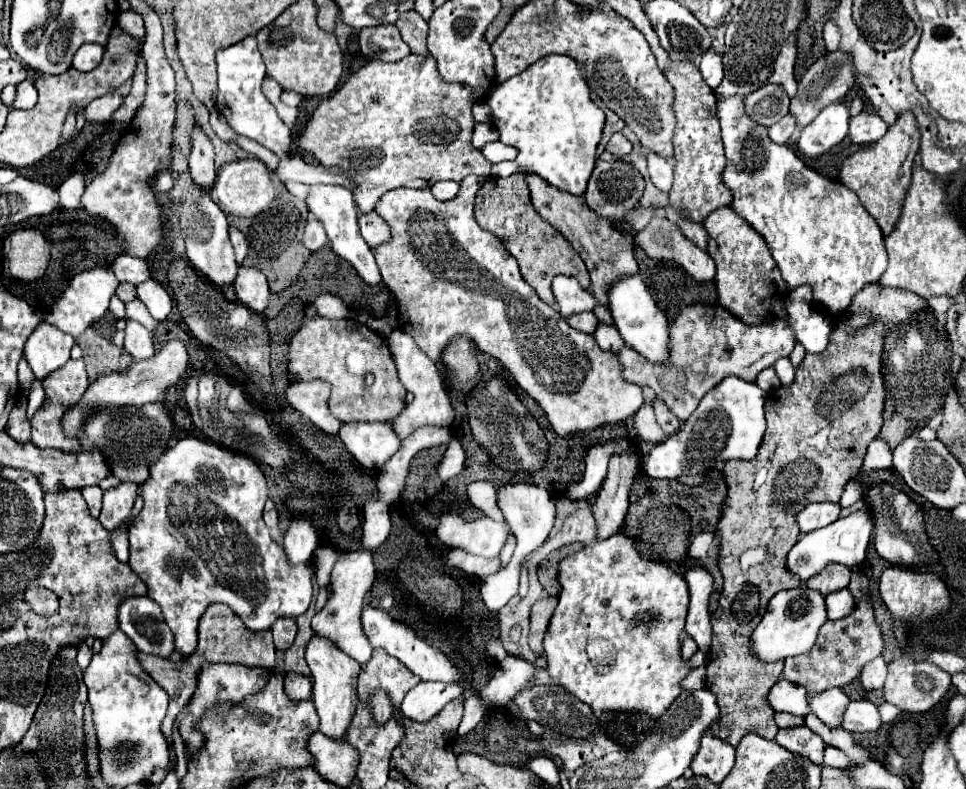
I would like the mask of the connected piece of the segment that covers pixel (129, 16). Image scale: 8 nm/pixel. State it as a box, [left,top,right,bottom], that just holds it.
[118,11,146,39]

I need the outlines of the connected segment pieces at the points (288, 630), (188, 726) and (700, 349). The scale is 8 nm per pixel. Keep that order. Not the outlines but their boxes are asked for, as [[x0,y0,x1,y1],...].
[[272,617,298,651],[182,663,268,749],[618,305,796,421]]

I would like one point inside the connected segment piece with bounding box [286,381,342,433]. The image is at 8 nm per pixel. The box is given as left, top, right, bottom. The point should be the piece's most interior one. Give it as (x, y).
(311, 398)

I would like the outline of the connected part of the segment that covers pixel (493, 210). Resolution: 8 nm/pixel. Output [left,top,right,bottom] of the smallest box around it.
[476,173,590,305]

